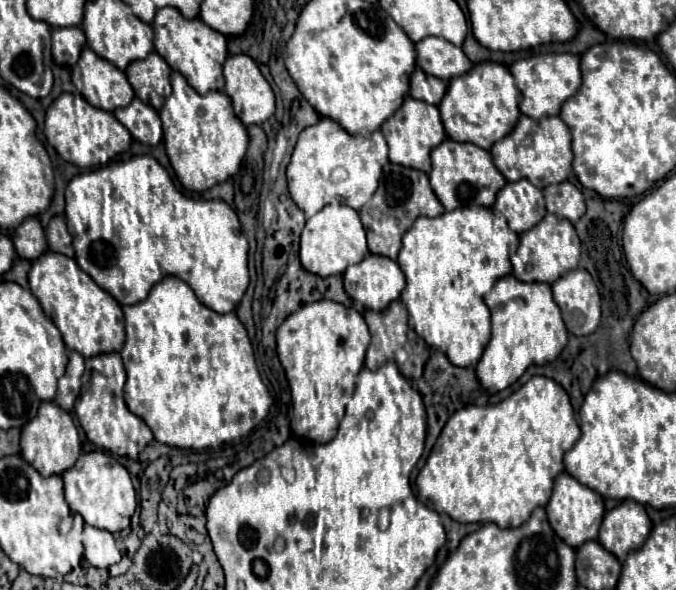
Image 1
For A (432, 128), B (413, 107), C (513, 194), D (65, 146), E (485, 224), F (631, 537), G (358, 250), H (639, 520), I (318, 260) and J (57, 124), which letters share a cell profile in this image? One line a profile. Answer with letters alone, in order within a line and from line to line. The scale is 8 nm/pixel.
A B
C
D J
E
F H
G I

